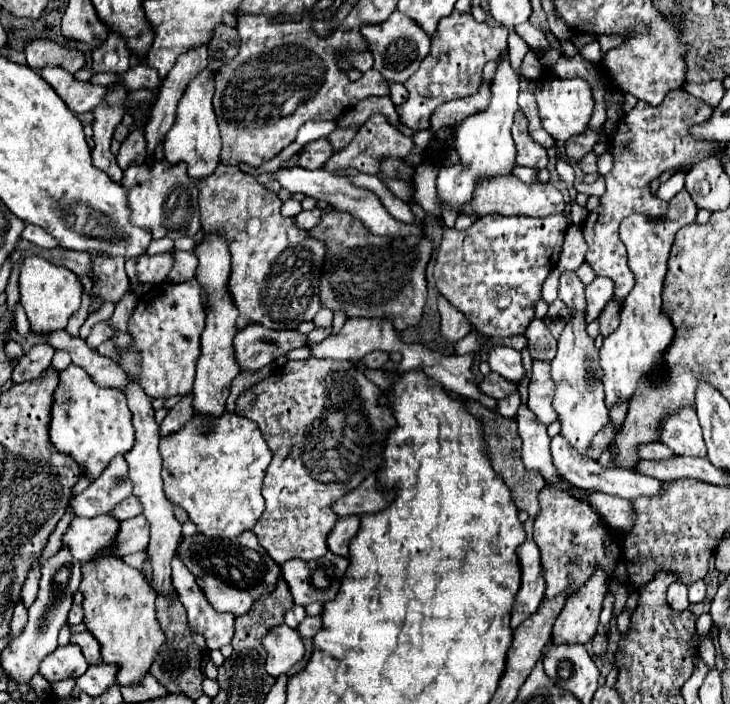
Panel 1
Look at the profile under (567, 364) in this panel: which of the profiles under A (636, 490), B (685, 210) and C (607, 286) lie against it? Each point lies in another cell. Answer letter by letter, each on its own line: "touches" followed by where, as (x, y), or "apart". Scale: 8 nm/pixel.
A: touches (572, 445)
B: touches (601, 380)
C: touches (587, 303)

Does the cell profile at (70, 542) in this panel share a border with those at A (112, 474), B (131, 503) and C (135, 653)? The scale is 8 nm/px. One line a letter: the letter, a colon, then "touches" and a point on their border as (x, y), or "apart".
A: touches (93, 517)
B: touches (114, 517)
C: touches (95, 558)

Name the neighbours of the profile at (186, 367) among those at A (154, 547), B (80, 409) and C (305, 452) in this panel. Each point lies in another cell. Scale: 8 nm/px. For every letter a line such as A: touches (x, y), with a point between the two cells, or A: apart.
A: touches (140, 386)
B: apart
C: apart

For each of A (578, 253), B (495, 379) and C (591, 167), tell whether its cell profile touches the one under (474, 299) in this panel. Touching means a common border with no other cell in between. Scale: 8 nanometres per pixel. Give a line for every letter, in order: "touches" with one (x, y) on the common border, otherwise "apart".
A: touches (561, 246)
B: apart
C: apart

